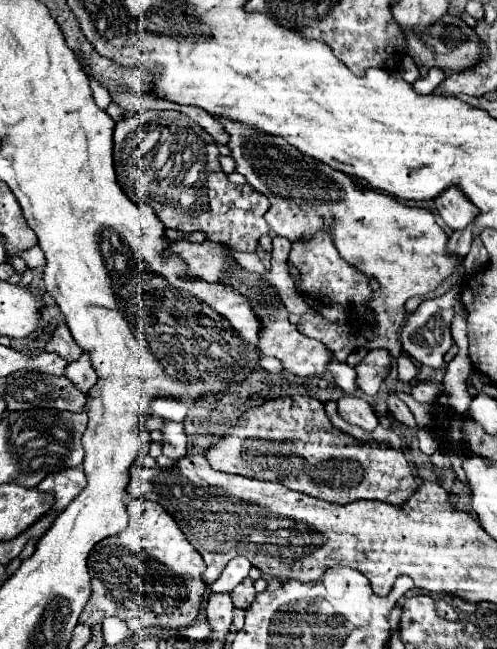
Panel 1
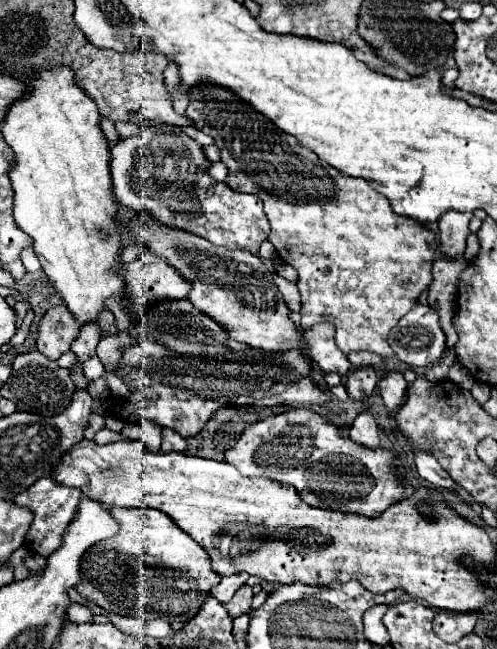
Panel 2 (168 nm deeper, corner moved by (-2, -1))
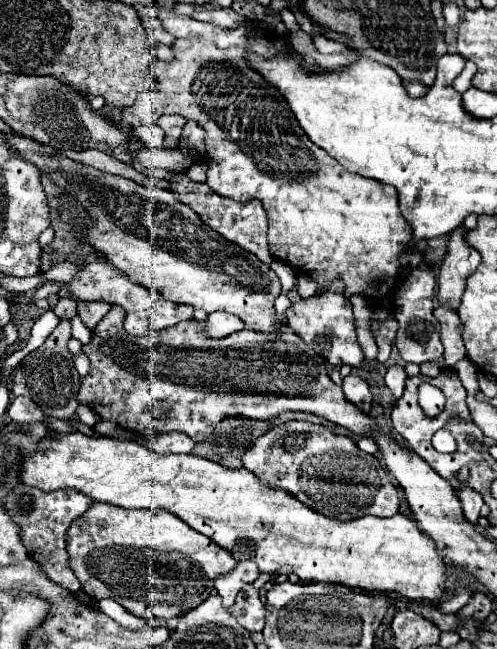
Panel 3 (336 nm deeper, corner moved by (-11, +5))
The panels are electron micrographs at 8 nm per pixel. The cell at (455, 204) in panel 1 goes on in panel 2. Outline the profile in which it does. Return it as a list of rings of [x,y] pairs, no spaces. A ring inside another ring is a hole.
[[[445,212],[439,220],[439,244],[443,256],[459,258],[465,252],[465,240],[469,236],[469,212]]]

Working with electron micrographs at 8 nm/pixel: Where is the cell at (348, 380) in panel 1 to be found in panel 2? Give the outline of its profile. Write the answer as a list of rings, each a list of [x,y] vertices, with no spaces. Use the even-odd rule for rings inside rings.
[[[331,322],[301,328],[299,332],[303,344],[307,346],[307,354],[319,364],[323,372],[337,372],[339,376],[347,376],[347,372],[351,370],[351,362],[347,360],[347,354],[337,348],[333,340],[335,326]]]

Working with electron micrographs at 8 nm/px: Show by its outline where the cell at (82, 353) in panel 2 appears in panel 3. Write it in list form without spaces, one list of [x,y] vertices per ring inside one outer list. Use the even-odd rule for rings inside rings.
[[[80,302],[78,304],[78,316],[82,318],[82,322],[88,330],[94,330],[96,324],[104,318],[104,314],[108,310],[110,310],[110,304],[106,304],[106,302]]]

